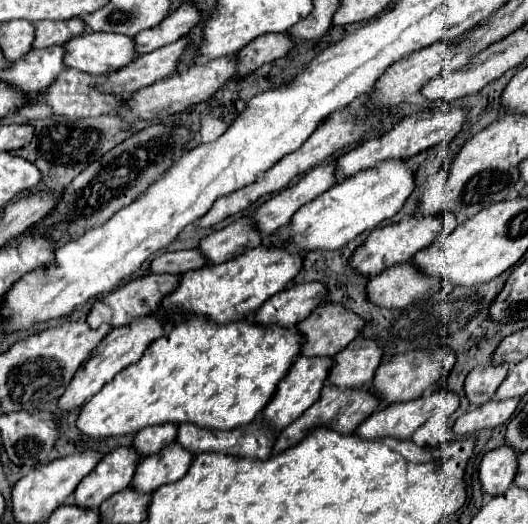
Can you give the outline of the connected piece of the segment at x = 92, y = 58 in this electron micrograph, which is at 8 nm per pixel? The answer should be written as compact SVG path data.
M95 31L71 37L63 43L63 49L65 67L91 75L105 75L115 69L121 69L137 55L131 37Z

